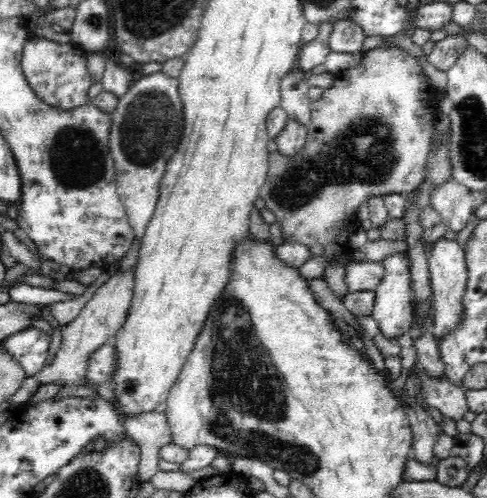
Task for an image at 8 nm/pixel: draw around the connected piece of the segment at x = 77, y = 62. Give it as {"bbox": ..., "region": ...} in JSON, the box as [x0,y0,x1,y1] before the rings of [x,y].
{"bbox":[21,36,93,110],"region":[[[50,36],[49,39],[38,38],[26,42],[21,58],[21,69],[25,74],[30,88],[37,93],[37,97],[44,99],[46,103],[56,107],[62,107],[65,110],[71,110],[72,107],[82,106],[88,103],[88,89],[93,83],[90,73],[87,69],[87,60],[90,54],[75,43],[68,42],[67,39]]]}

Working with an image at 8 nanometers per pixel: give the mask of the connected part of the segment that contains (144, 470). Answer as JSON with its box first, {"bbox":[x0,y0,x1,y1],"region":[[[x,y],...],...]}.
{"bbox":[124,406,170,482],"region":[[[160,406],[154,412],[138,417],[124,418],[126,431],[142,451],[138,468],[138,482],[148,482],[156,472],[160,460],[160,449],[170,444],[170,427],[166,421],[166,410]]]}

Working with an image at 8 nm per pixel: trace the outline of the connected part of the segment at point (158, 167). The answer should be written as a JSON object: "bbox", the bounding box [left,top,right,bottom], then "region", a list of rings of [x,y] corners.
{"bbox":[108,71,183,241],"region":[[[162,71],[144,75],[129,86],[111,114],[108,147],[115,166],[117,191],[135,238],[140,241],[154,214],[167,162],[179,144],[183,128],[177,88],[177,77],[171,78]]]}

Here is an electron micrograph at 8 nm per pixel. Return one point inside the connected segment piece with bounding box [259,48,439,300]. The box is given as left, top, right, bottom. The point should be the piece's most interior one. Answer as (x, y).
(369, 135)

